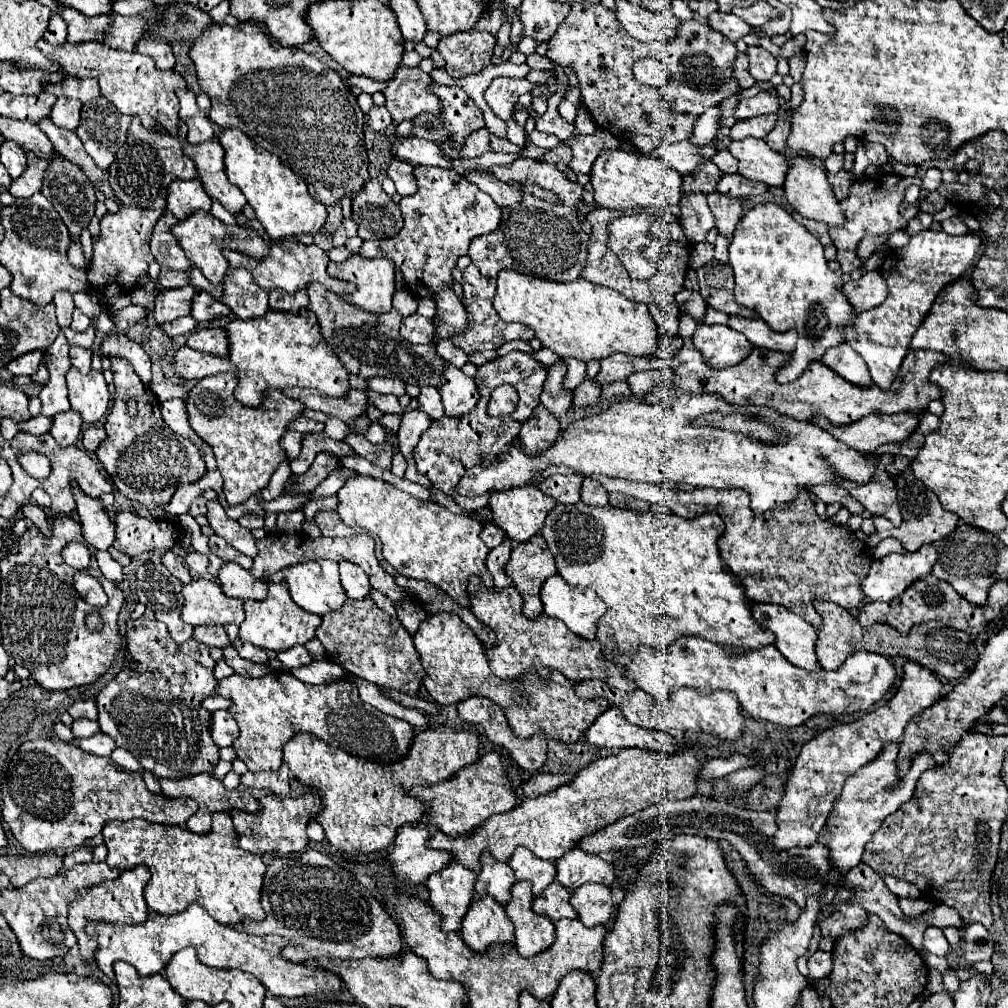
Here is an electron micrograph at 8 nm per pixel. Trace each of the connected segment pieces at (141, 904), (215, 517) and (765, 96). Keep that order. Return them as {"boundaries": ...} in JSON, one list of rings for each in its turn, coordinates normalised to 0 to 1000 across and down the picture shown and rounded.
{"boundaries":[[[[137,858],[133,862],[121,864],[119,870],[113,874],[103,874],[103,876],[95,878],[93,882],[81,882],[77,886],[77,890],[67,898],[67,918],[69,918],[71,926],[77,930],[77,938],[79,938],[83,953],[93,949],[93,941],[95,941],[95,936],[89,934],[87,928],[83,926],[85,914],[107,914],[107,916],[129,916],[129,918],[143,916],[143,912],[147,910],[147,898],[143,894],[141,884],[143,884],[147,872],[149,872],[147,860]]],[[[216,495],[214,497],[206,497],[206,509],[204,509],[204,513],[206,513],[206,519],[208,519],[208,523],[212,525],[212,529],[216,533],[220,533],[224,539],[228,539],[234,547],[238,547],[238,549],[242,549],[246,553],[254,553],[254,549],[256,549],[254,535],[250,533],[248,525],[240,523],[232,515],[228,515],[222,509],[222,505],[220,505],[220,501],[218,501]]],[[[754,90],[750,96],[736,98],[728,110],[730,118],[744,118],[750,114],[760,114],[760,112],[772,112],[772,96],[766,90]]]]}

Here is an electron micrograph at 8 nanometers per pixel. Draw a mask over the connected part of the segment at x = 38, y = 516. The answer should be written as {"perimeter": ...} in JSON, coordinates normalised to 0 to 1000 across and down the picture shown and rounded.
{"perimeter":[[[26,499],[26,501],[22,501],[20,503],[20,507],[22,507],[22,511],[24,513],[28,513],[46,533],[50,533],[52,531],[52,525],[50,525],[50,517],[48,517],[48,511],[38,503],[38,501],[34,501],[34,499]]]}

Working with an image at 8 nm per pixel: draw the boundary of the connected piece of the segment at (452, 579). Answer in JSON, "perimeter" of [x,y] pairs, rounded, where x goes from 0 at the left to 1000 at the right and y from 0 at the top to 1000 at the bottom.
{"perimeter":[[[349,471],[341,483],[335,485],[333,509],[347,523],[357,523],[375,531],[379,537],[381,555],[395,564],[395,568],[409,574],[423,574],[442,586],[456,600],[466,602],[462,578],[466,570],[476,570],[480,580],[488,582],[488,570],[482,564],[484,543],[476,535],[478,519],[452,511],[435,499],[417,497],[387,479],[371,473]]]}

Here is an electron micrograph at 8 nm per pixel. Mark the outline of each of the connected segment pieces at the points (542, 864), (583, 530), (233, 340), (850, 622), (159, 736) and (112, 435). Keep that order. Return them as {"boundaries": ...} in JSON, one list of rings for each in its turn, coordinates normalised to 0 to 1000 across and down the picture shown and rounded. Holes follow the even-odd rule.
{"boundaries":[[[[514,840],[510,844],[510,848],[506,850],[504,858],[510,862],[514,874],[522,872],[528,876],[530,888],[536,888],[550,874],[550,868],[552,868],[548,854],[540,854],[540,852],[532,850],[522,840]]],[[[534,483],[486,487],[486,505],[490,509],[490,517],[504,529],[508,537],[520,539],[538,525],[538,533],[550,551],[554,570],[563,580],[585,582],[603,600],[603,606],[595,612],[591,626],[599,654],[621,660],[633,646],[635,638],[643,642],[663,642],[677,630],[694,630],[696,634],[730,642],[732,646],[754,644],[766,638],[766,628],[758,626],[746,614],[736,578],[720,561],[716,561],[710,543],[710,537],[718,527],[718,517],[714,511],[698,509],[688,515],[679,515],[669,509],[633,509],[607,501],[585,503],[577,497],[567,501],[550,501],[552,499]]],[[[266,307],[266,311],[260,314],[252,314],[244,318],[234,314],[226,318],[222,326],[218,324],[194,326],[188,330],[185,342],[212,354],[224,354],[228,344],[226,356],[236,366],[236,384],[232,388],[232,394],[238,400],[246,400],[252,404],[254,400],[260,398],[260,390],[264,386],[310,384],[327,394],[341,392],[347,386],[345,368],[341,366],[333,350],[323,342],[317,324],[313,320],[313,313],[306,307],[298,309],[298,313]],[[222,326],[226,330],[226,338]]],[[[808,594],[806,598],[808,598],[810,608],[815,614],[815,620],[810,626],[812,628],[810,650],[812,650],[812,656],[817,664],[827,666],[829,662],[833,662],[837,658],[839,650],[843,650],[845,646],[869,646],[869,648],[879,650],[879,652],[895,650],[899,654],[905,654],[905,656],[913,658],[915,662],[927,666],[929,670],[933,670],[937,674],[950,674],[950,672],[958,670],[960,666],[964,666],[964,662],[968,660],[970,646],[964,640],[962,630],[958,630],[956,626],[938,622],[933,616],[907,620],[901,630],[893,630],[887,622],[881,622],[877,618],[865,618],[861,622],[855,622],[849,616],[849,612],[843,610],[843,606],[839,606],[837,602],[829,600],[825,596]]],[[[127,614],[125,622],[129,658],[95,691],[99,725],[111,729],[117,741],[135,749],[141,763],[151,765],[155,773],[210,767],[218,751],[206,727],[208,707],[198,701],[216,678],[210,670],[212,654],[206,642],[194,634],[177,640],[163,618],[155,614]]],[[[111,356],[113,368],[113,404],[105,414],[103,426],[107,434],[99,439],[95,451],[103,461],[105,469],[111,473],[113,483],[127,495],[141,499],[151,513],[167,513],[163,503],[171,497],[175,485],[181,479],[192,479],[204,471],[204,461],[196,445],[183,434],[175,432],[159,412],[159,398],[155,392],[139,378],[131,362],[125,356]],[[133,394],[137,398],[139,410],[129,414],[125,410],[125,396]]]]}

